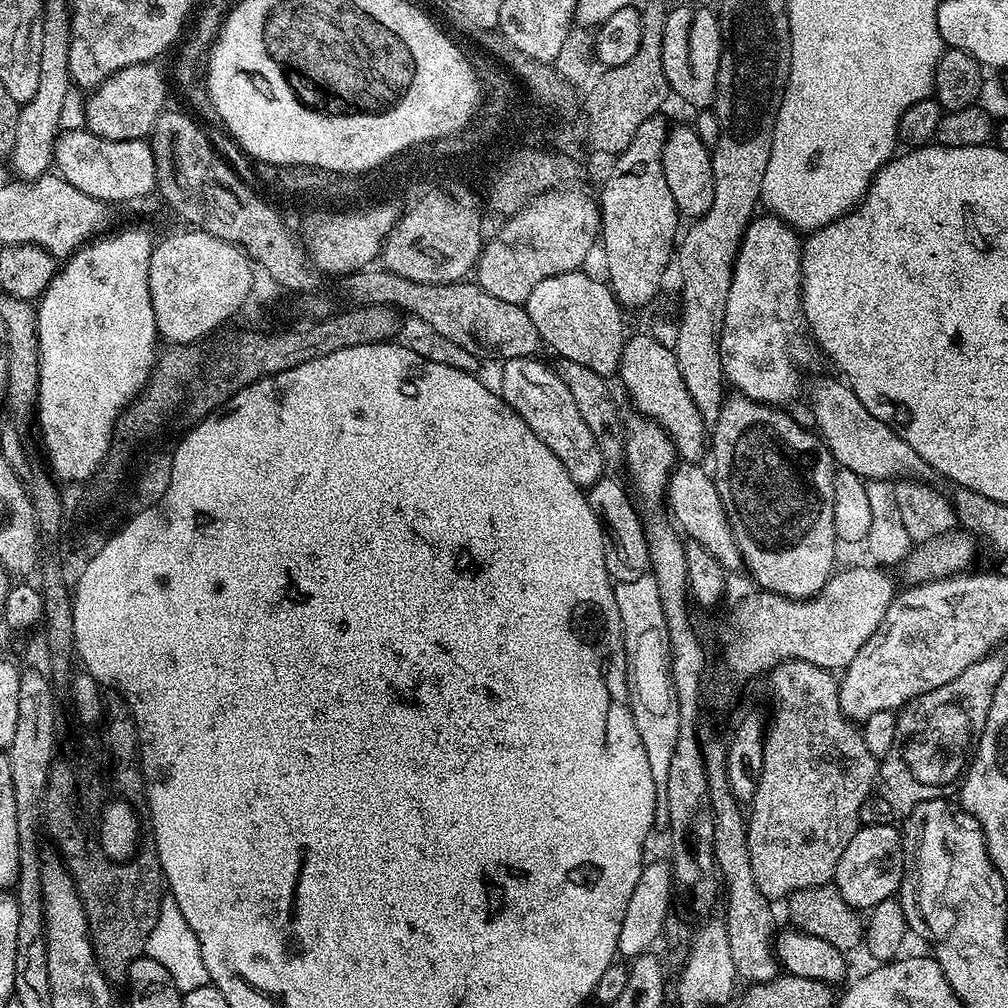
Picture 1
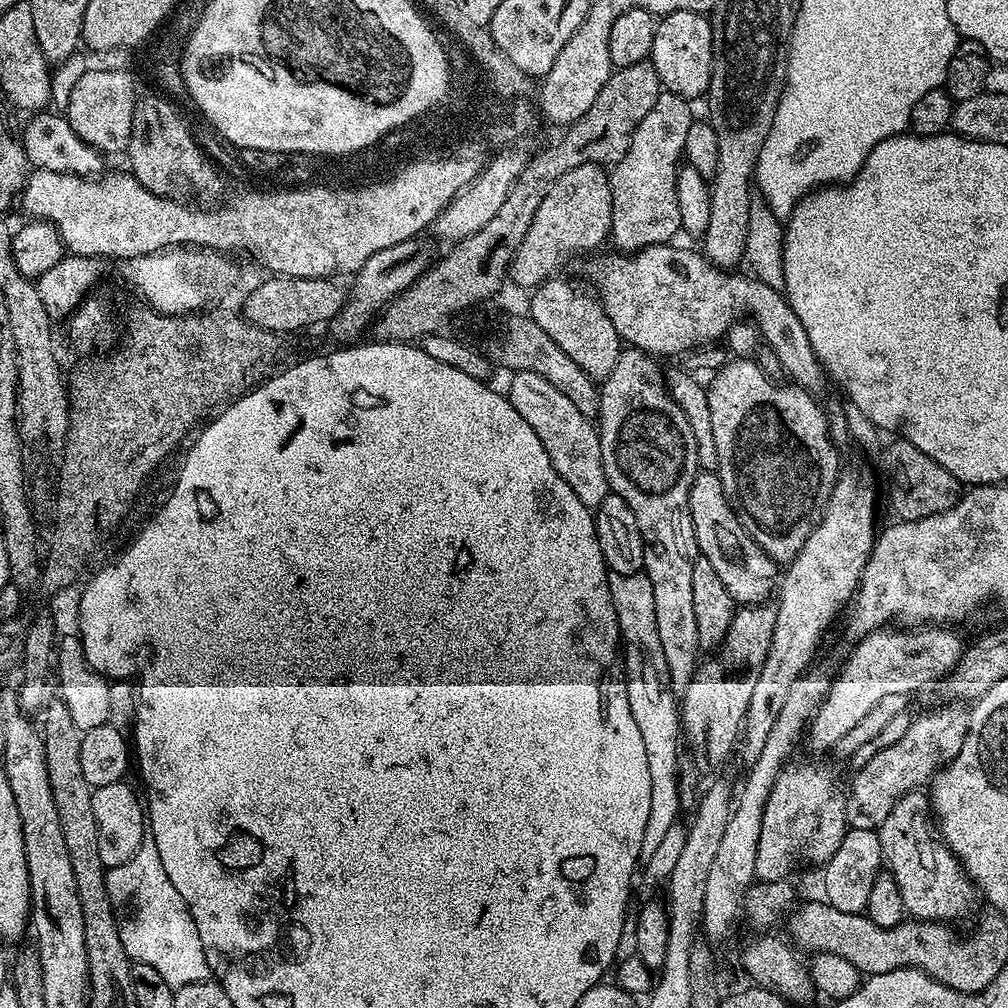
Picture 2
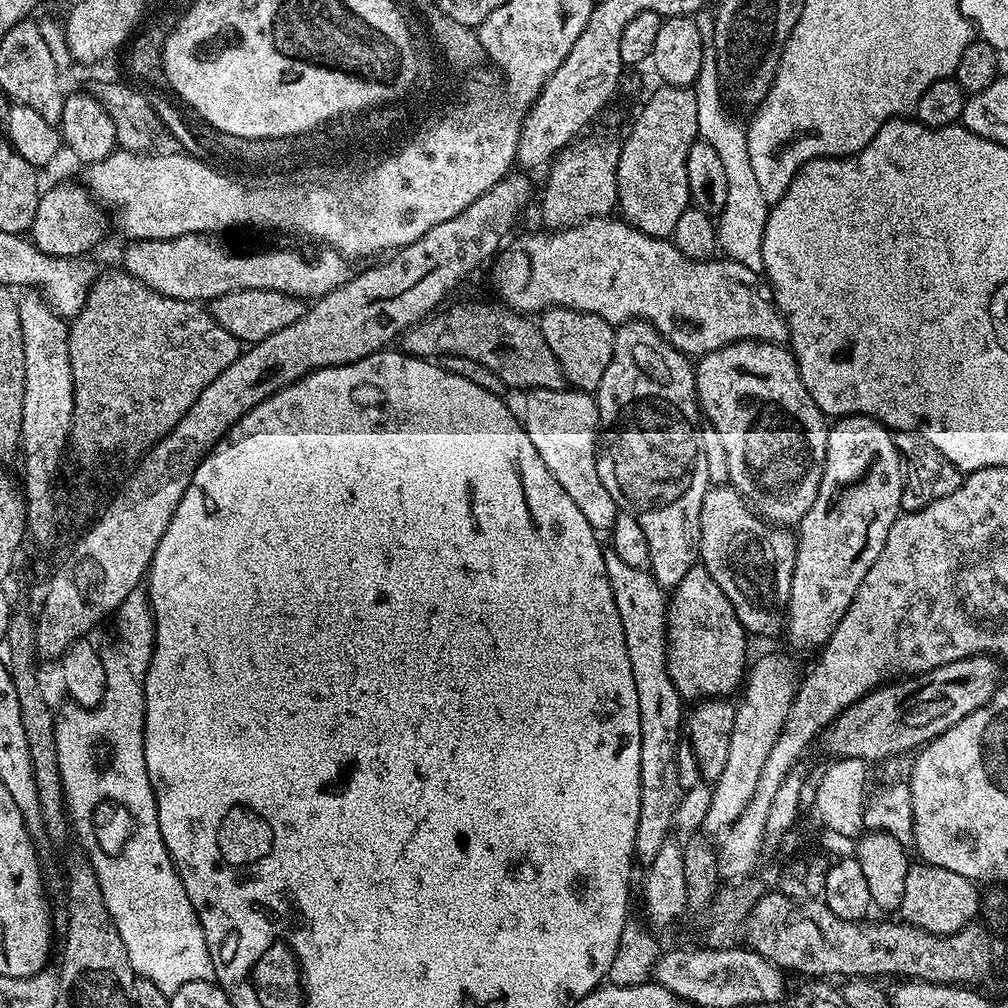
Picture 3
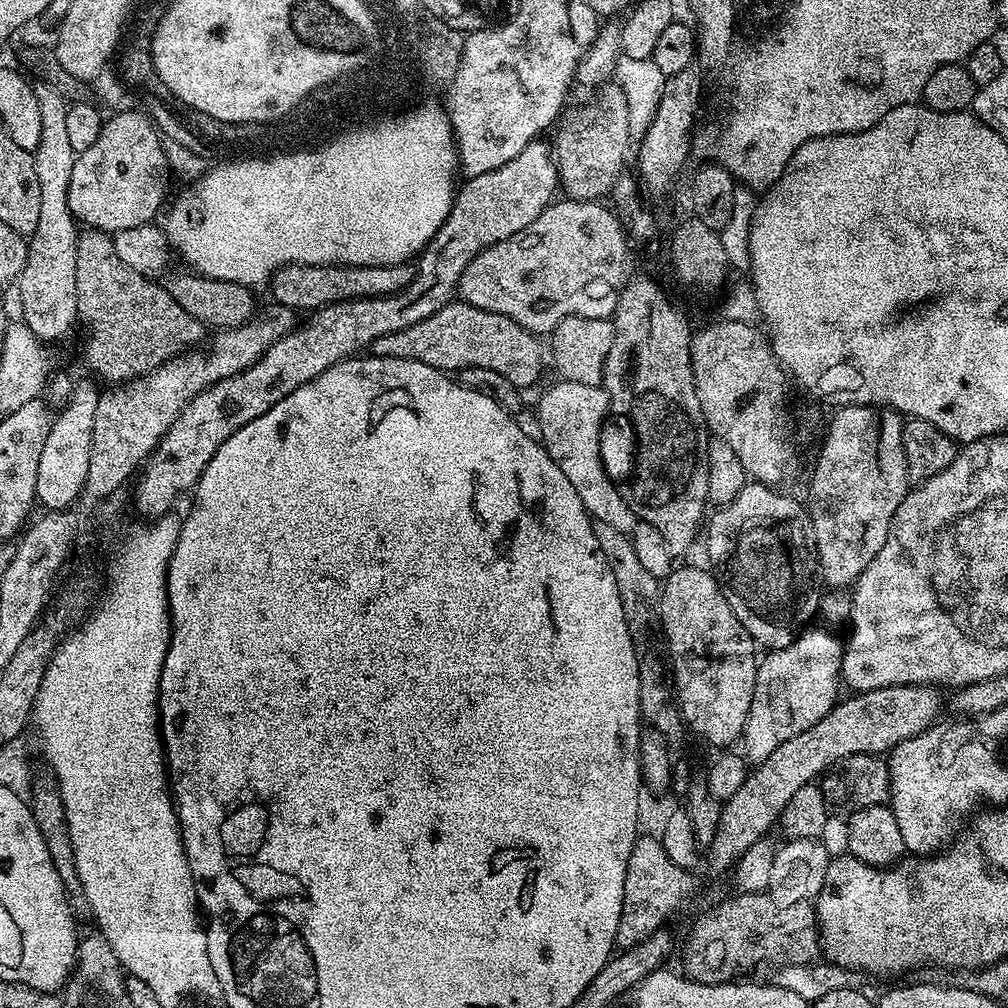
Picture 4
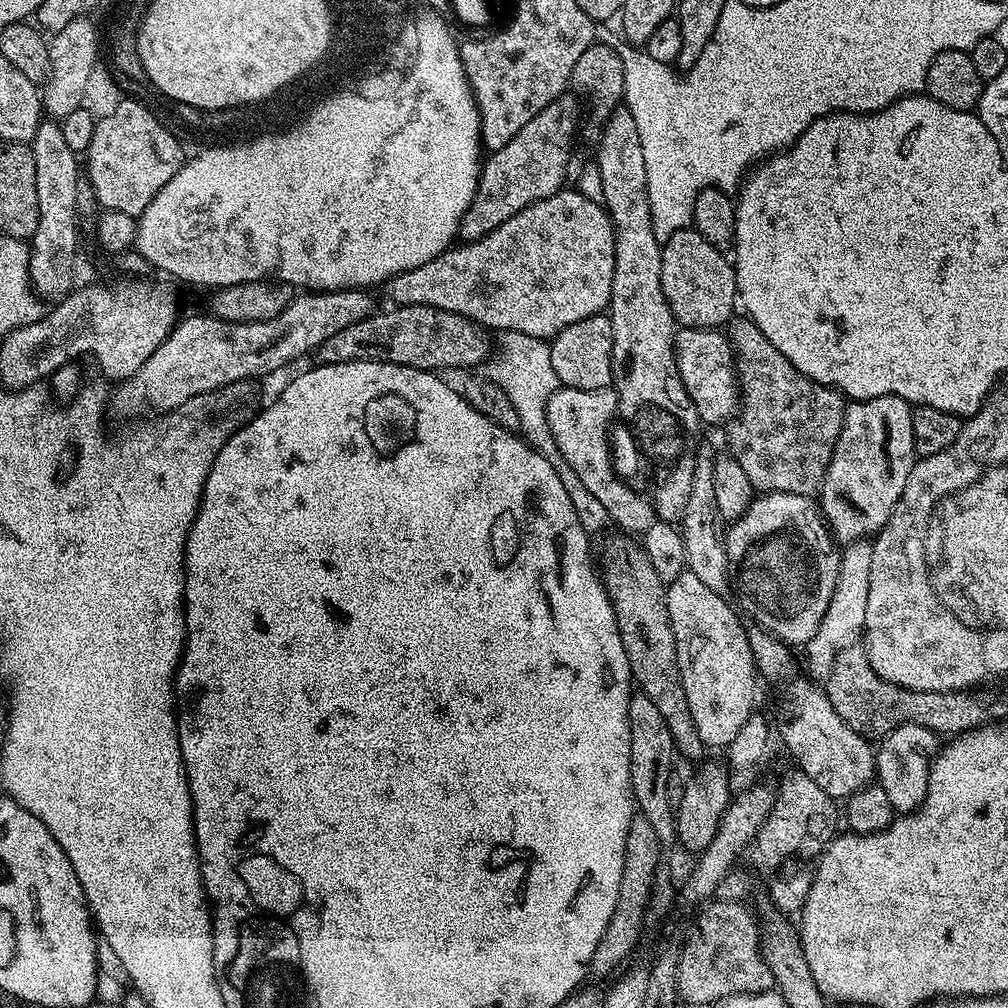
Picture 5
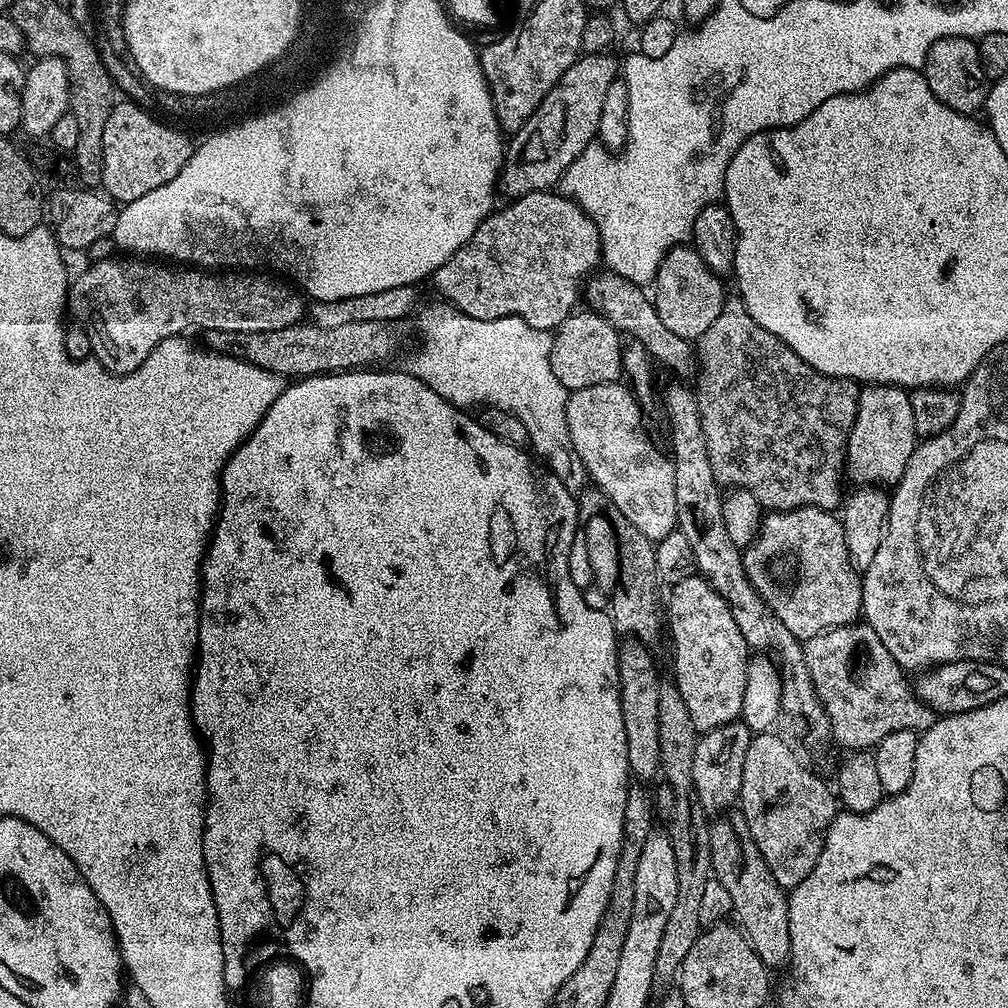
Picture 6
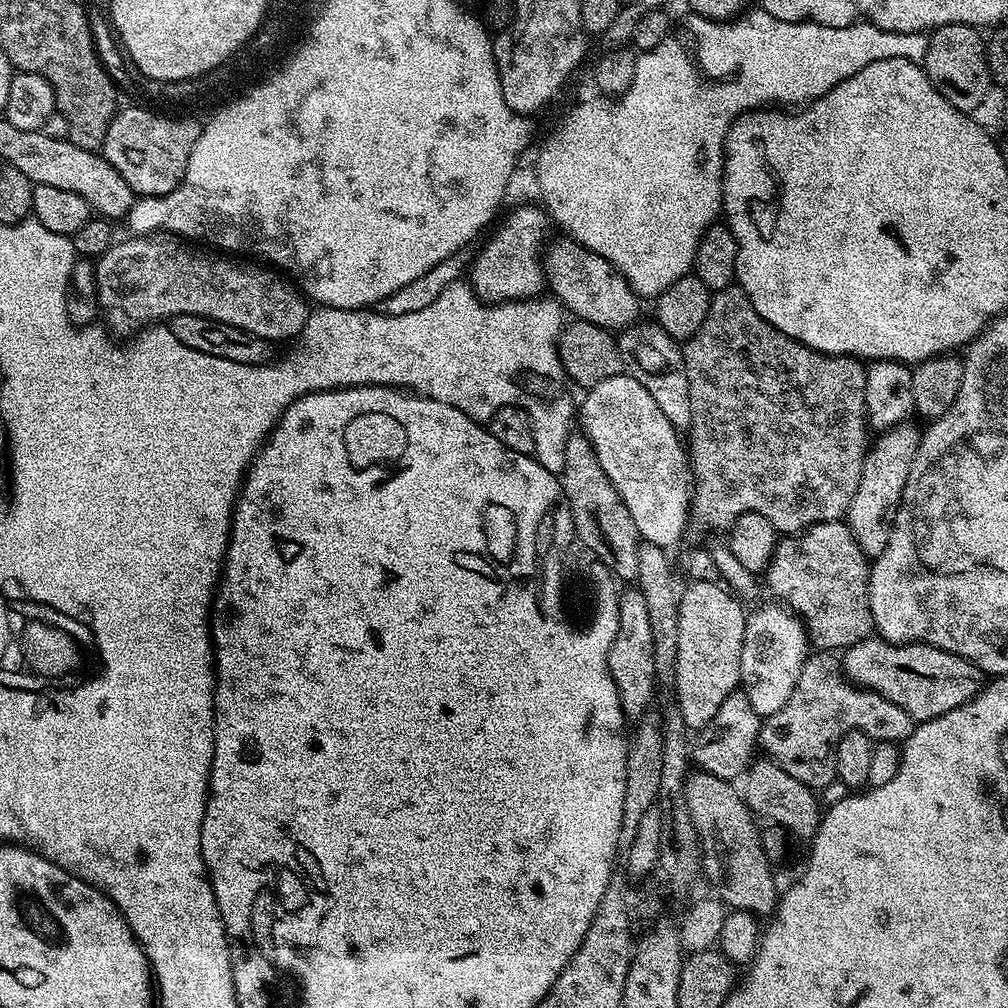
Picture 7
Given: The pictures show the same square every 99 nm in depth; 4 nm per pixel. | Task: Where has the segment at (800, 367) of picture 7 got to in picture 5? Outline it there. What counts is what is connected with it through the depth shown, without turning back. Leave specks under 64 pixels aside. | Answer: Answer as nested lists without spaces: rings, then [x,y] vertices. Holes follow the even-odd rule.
[[[733,319],[727,325],[726,335],[732,341],[742,401],[736,415],[726,424],[727,451],[746,470],[757,493],[819,493],[842,430],[845,397],[834,388],[806,378],[752,320]]]

